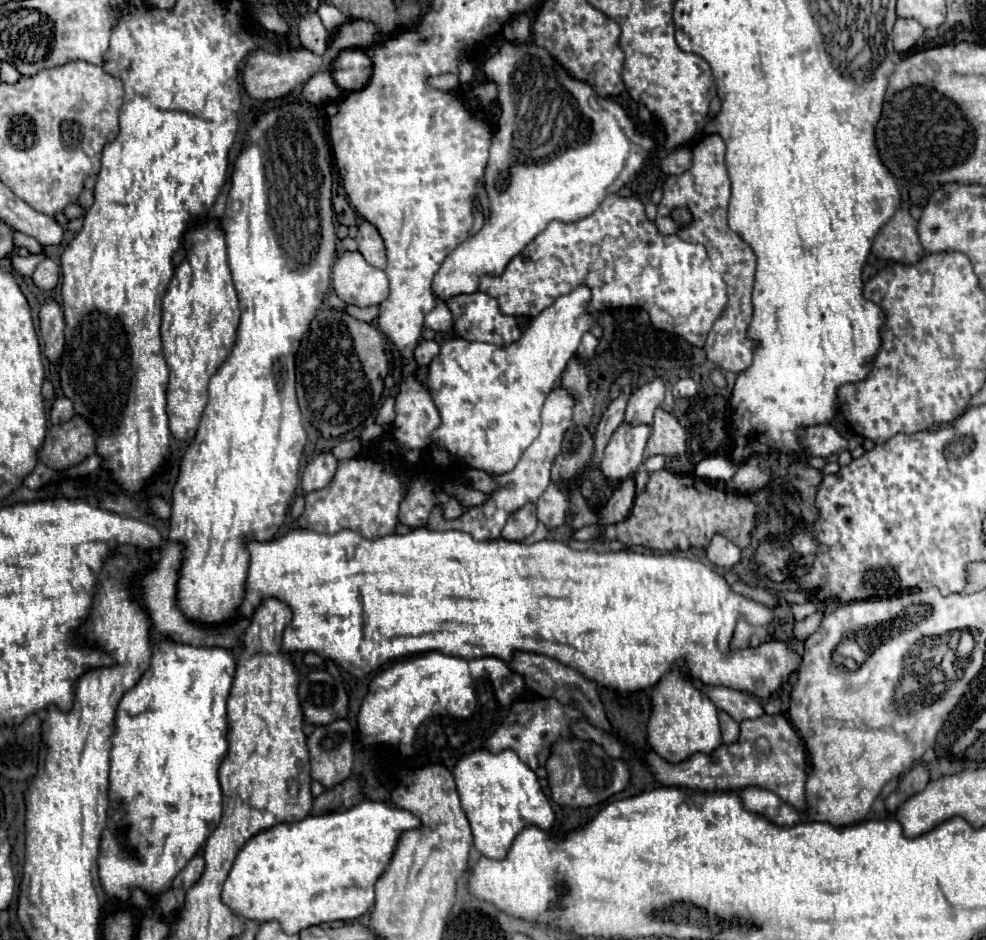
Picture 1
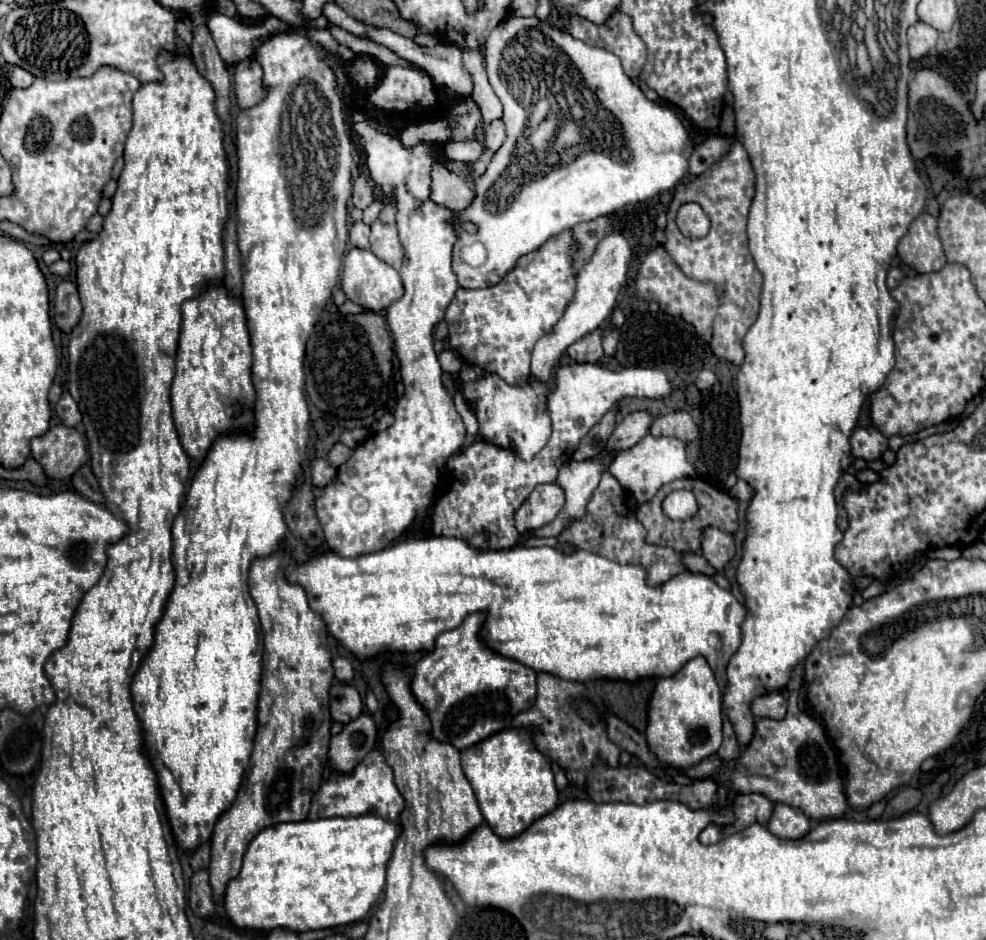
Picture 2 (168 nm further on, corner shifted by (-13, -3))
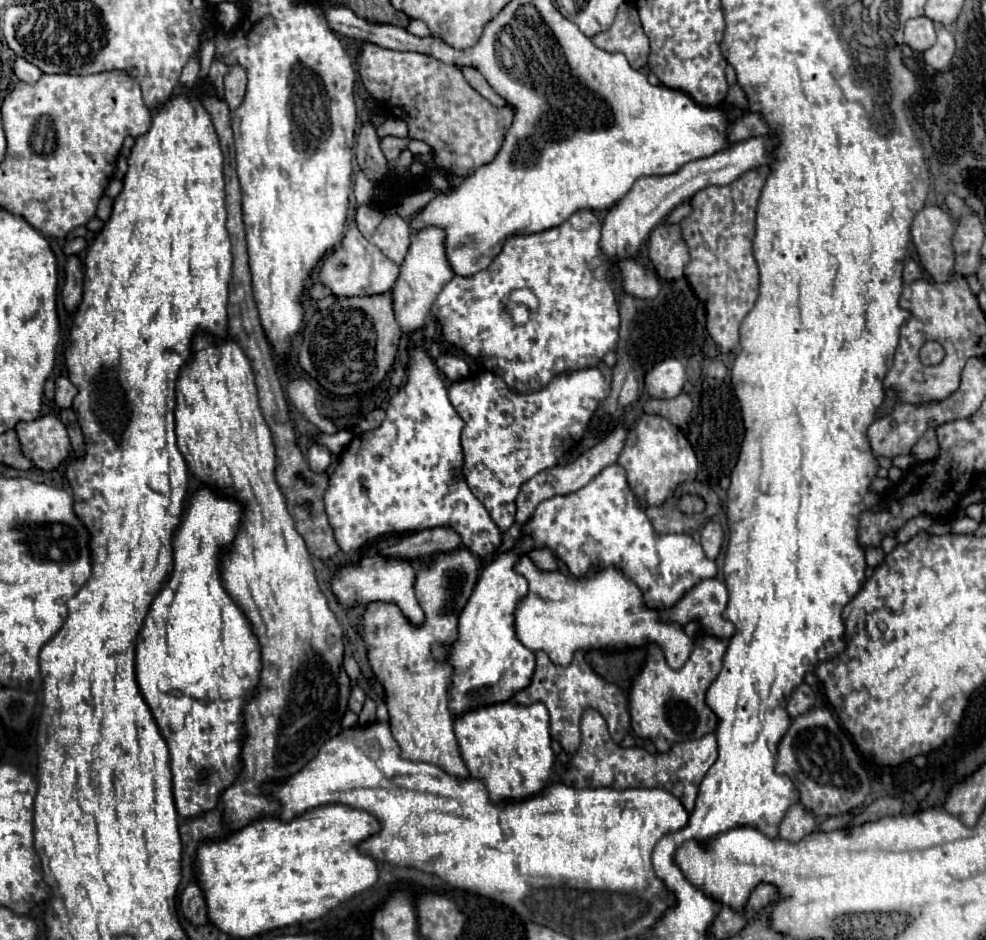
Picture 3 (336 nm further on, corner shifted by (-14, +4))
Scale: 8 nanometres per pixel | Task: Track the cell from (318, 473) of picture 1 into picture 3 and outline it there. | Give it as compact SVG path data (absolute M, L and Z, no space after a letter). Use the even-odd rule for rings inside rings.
M312 444L308 450L308 464L312 472L324 472L332 462L332 454L322 444Z

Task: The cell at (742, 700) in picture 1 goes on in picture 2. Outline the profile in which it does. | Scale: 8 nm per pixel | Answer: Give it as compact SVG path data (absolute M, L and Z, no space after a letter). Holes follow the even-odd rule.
M765 693L751 703L751 713L755 717L769 717L769 719L783 719L787 709L787 699L779 693Z

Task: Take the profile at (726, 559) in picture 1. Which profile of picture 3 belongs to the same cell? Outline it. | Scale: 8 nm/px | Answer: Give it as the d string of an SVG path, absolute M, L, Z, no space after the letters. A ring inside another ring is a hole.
M708 520L700 532L700 544L706 552L706 556L710 560L716 558L716 554L720 552L720 546L722 546L722 538L724 538L724 532L722 532L722 526L714 520Z

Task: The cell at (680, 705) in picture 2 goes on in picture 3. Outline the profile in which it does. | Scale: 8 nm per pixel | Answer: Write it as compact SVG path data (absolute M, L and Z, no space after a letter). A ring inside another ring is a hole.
M690 620L684 632L694 640L694 652L680 670L672 670L658 644L648 644L648 658L640 674L632 680L628 694L628 712L632 720L632 730L640 738L652 740L658 752L668 752L676 742L696 740L716 730L716 716L706 706L704 694L714 682L722 668L722 656L726 652L726 642L712 634L702 632L698 620Z

